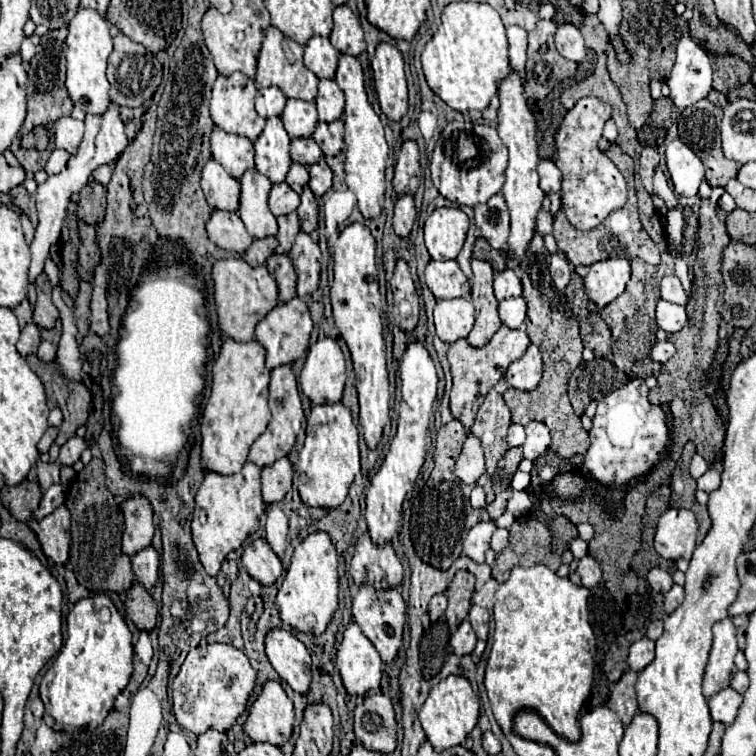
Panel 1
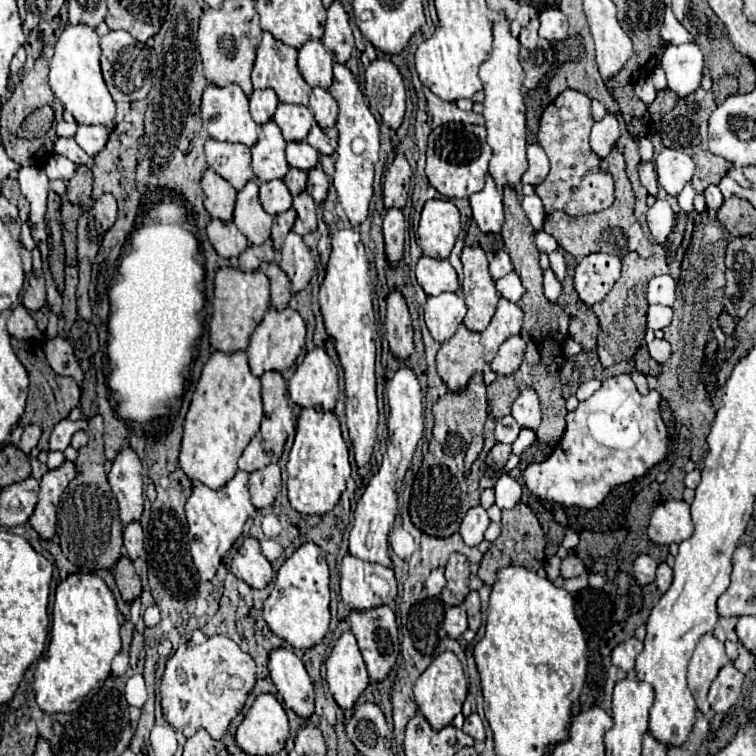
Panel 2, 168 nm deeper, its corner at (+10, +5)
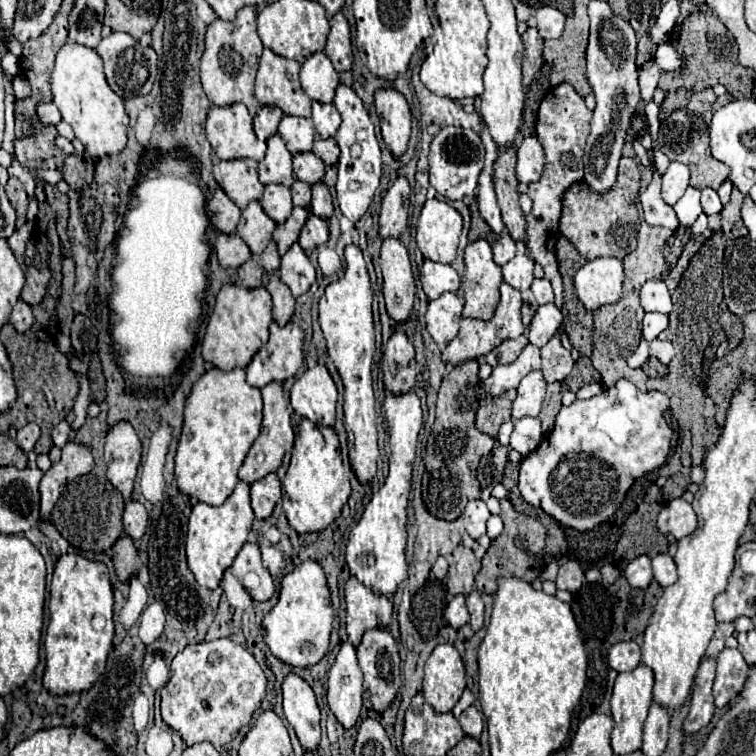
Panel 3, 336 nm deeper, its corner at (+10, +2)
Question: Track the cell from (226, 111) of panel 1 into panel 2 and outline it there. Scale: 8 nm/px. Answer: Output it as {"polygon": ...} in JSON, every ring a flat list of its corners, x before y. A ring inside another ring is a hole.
{"polygon":[[209,84,203,92,203,102,201,102,201,120,205,130,209,132,211,138,217,140,227,140,227,142,241,142,247,146,253,146,259,136,259,124,253,122,249,114,249,102,245,92,237,84,225,84,225,86,215,86]]}

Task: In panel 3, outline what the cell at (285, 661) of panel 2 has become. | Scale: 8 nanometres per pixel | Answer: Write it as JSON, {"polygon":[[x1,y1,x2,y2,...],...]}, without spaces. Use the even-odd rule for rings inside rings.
{"polygon":[[289,673,283,681,283,711,289,725,295,729,303,751,317,751,321,729,315,693,301,677,293,673]]}

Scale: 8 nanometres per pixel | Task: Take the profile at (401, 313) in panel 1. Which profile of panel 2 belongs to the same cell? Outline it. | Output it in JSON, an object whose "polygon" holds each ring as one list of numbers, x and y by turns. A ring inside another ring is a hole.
{"polygon":[[393,290,387,296,385,328,391,352,399,358,407,358,413,352,413,326,411,326,409,308,399,290]]}

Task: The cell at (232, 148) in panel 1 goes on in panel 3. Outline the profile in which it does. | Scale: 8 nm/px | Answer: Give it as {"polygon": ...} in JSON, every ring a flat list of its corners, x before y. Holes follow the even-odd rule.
{"polygon":[[249,159,241,161,213,161,213,175,219,187,229,195,229,199,245,209,251,201,263,197,263,185,257,177,257,163]]}

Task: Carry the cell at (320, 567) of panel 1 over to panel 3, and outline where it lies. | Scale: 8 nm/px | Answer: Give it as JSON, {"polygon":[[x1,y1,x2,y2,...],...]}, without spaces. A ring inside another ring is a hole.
{"polygon":[[305,561,299,567,295,567,295,571,285,575,281,581,279,601,263,619,265,643,279,661,299,669,311,667,319,663,321,657,327,653,333,617,335,613,331,607,325,573,319,567,319,563]]}

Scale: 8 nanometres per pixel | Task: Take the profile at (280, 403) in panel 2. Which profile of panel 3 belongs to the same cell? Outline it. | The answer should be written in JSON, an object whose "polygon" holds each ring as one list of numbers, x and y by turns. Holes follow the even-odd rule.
{"polygon":[[269,383,261,389,263,395,263,425,261,425,261,435,255,439,253,447,249,449,241,469,239,469,239,479,245,483,255,483,263,479,265,475,273,473,279,469,283,455,294,445,295,432,291,423,291,413,285,403,285,393,279,383]]}

